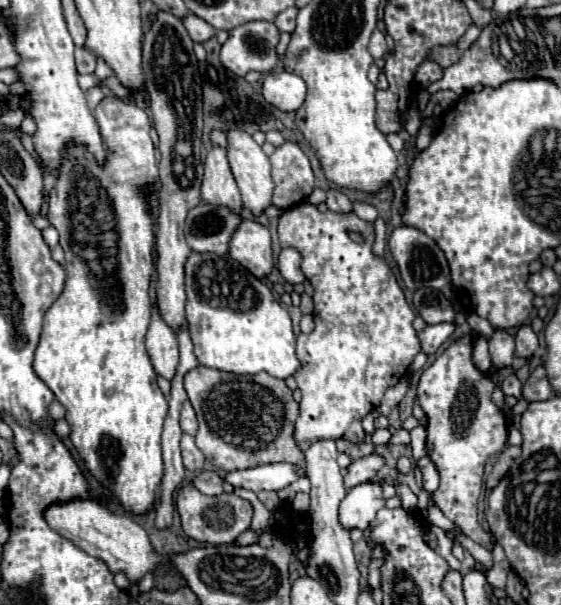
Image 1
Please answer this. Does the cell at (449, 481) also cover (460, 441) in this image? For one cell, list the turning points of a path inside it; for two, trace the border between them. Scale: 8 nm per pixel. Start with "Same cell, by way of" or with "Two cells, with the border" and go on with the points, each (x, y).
Same cell, by way of (450, 461)

